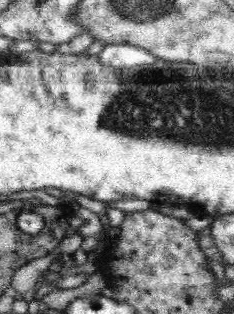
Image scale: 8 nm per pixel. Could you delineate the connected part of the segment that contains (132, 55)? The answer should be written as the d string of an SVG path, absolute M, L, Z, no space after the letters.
M126 43L105 46L98 57L100 57L102 64L121 70L152 64L154 61L154 56L146 49Z

